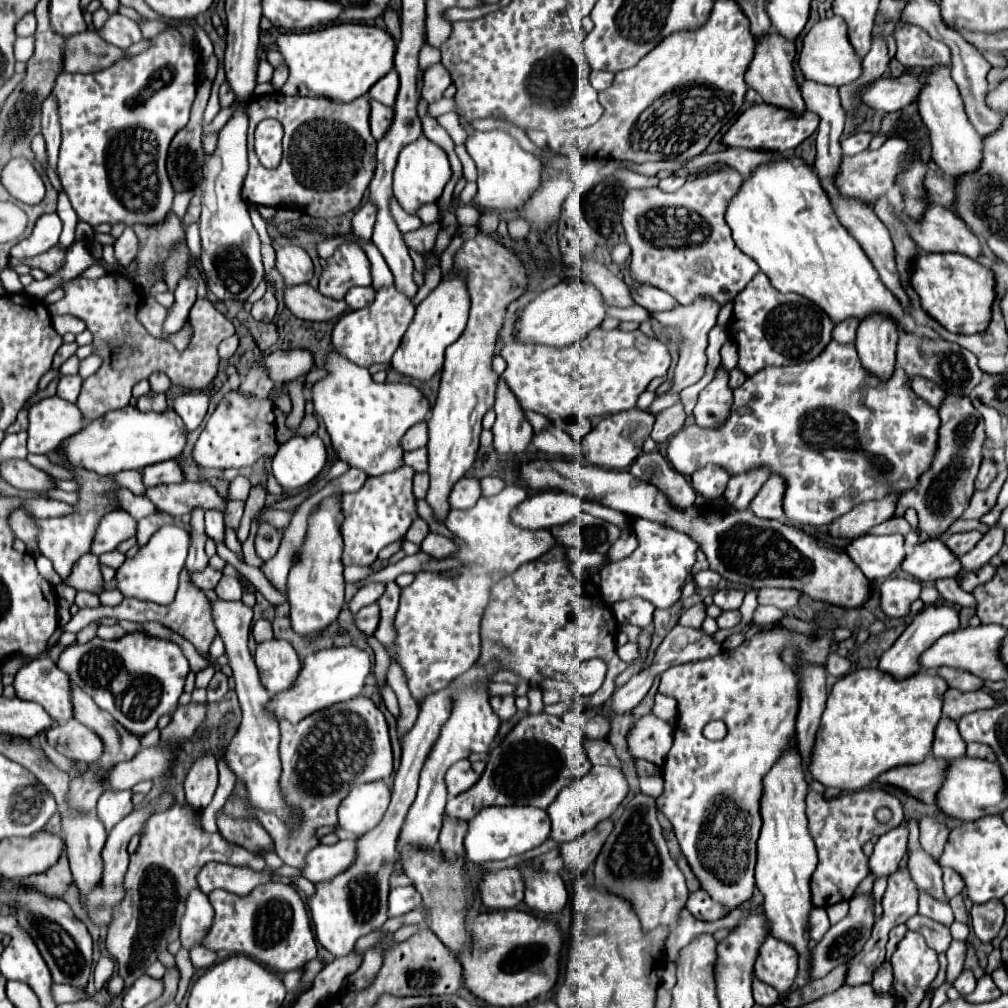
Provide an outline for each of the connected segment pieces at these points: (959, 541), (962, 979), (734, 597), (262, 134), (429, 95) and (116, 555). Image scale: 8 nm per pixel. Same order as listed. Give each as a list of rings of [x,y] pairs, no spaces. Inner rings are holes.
[[[979,531],[957,533],[957,535],[951,535],[951,537],[945,541],[945,545],[949,547],[949,551],[951,551],[953,555],[961,557],[961,555],[965,555],[967,551],[971,551],[971,549],[979,543],[979,539],[981,539],[981,537],[983,537],[983,535],[981,535]]]
[[[965,969],[957,979],[955,979],[955,983],[953,983],[953,987],[961,993],[961,995],[967,995],[967,993],[971,993],[973,989],[975,989],[975,975],[973,975],[973,971],[971,969]]]
[[[717,589],[713,595],[713,603],[723,611],[733,611],[741,607],[743,597],[745,597],[745,591],[741,589]]]
[[[276,119],[262,120],[254,134],[254,148],[259,161],[265,167],[277,167],[281,161],[283,127]]]
[[[443,65],[429,67],[423,73],[423,99],[427,103],[435,103],[443,97],[443,91],[451,85],[451,75],[445,71]]]
[[[111,551],[111,553],[105,553],[105,555],[99,557],[99,563],[101,563],[101,565],[113,567],[113,569],[117,569],[123,561],[125,561],[125,555],[119,553],[119,551]]]

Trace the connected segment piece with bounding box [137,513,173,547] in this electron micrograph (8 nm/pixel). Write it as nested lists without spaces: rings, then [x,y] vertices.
[[[155,513],[155,515],[149,515],[149,517],[141,519],[139,525],[137,525],[137,545],[143,547],[143,545],[151,539],[151,535],[153,535],[159,527],[163,527],[163,525],[167,525],[167,523],[173,523],[173,517],[167,515],[167,513]]]

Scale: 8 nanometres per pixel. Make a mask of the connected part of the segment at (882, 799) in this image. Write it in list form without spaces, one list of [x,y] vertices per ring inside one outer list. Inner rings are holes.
[[[883,787],[843,793],[833,799],[825,799],[819,793],[809,791],[805,802],[808,828],[819,853],[819,865],[811,877],[811,901],[815,907],[829,907],[839,901],[849,901],[859,881],[863,881],[869,873],[867,855],[861,851],[863,843],[873,835],[879,837],[899,827],[903,823],[903,805]],[[879,807],[889,807],[893,811],[891,821],[885,825],[875,819],[875,811]]]

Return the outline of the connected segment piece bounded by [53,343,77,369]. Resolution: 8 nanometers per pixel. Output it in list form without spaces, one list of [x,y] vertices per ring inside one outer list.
[[[63,343],[61,347],[59,347],[59,351],[55,353],[55,359],[53,359],[53,367],[61,367],[61,363],[63,361],[67,361],[73,353],[77,351],[77,343]]]

